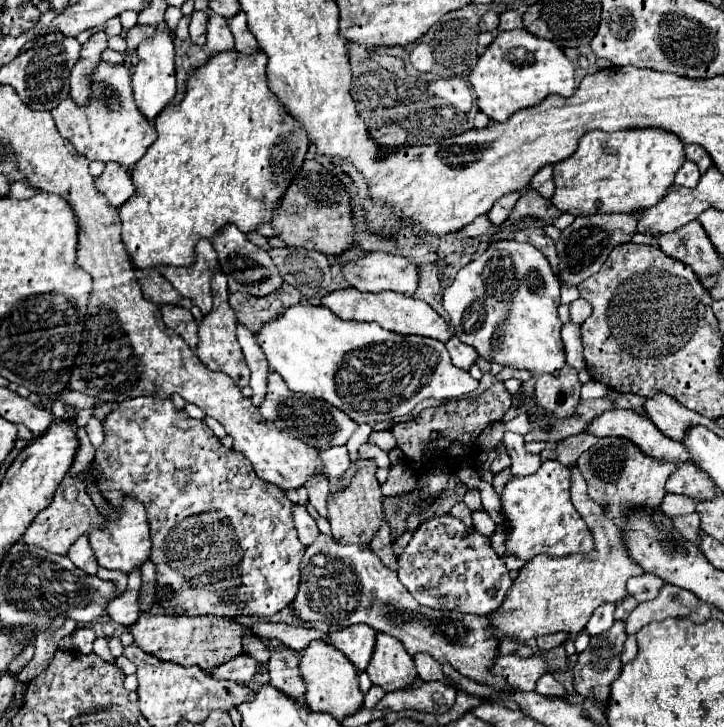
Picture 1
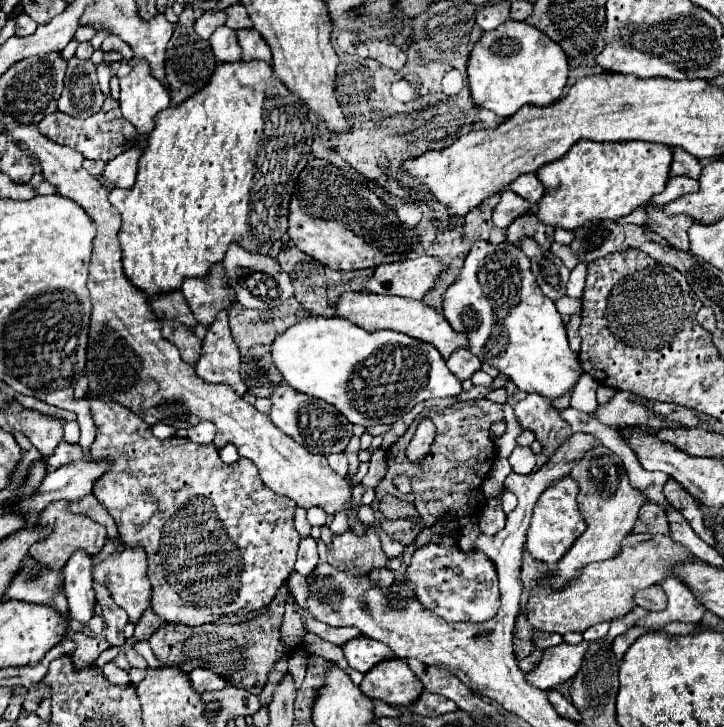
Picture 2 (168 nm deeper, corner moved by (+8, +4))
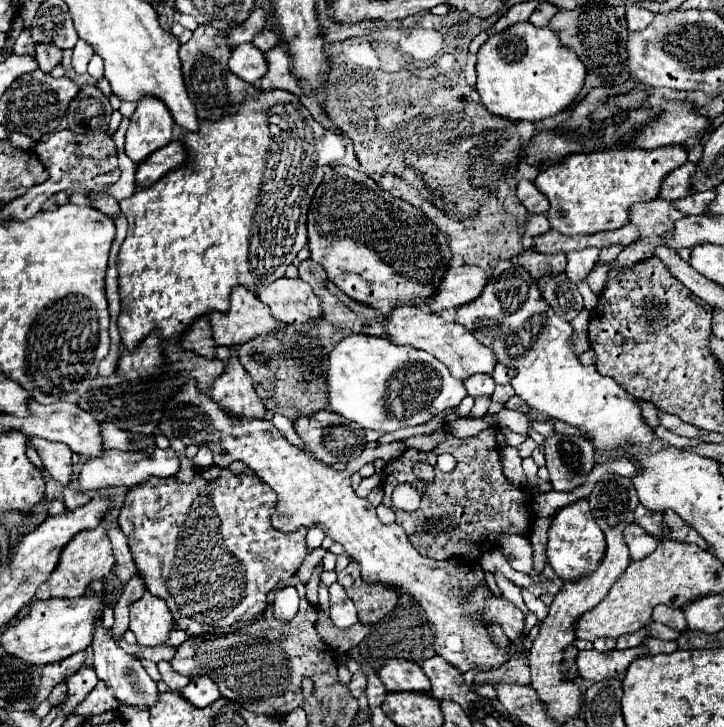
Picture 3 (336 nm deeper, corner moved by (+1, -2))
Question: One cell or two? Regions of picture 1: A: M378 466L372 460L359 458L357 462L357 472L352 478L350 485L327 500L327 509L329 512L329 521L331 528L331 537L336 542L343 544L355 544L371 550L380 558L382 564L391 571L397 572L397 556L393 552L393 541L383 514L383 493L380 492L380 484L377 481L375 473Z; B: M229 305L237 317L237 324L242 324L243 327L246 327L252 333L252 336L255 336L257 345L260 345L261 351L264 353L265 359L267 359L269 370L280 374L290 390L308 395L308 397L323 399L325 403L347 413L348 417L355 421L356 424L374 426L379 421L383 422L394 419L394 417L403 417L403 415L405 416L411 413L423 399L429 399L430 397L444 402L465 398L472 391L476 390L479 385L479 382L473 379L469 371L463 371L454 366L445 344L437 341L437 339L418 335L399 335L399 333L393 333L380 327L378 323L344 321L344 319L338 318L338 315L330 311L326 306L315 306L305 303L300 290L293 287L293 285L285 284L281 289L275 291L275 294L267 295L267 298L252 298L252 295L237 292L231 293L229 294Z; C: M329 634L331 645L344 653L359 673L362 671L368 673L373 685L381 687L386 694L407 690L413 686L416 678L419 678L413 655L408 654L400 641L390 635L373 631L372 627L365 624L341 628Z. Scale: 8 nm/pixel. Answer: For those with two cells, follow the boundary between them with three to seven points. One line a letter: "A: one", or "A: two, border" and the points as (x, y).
A: two, border (384, 517), (381, 526), (371, 540), (371, 547)
B: two, border (304, 302), (290, 306), (274, 320), (267, 322), (255, 335)
C: two, border (377, 632), (375, 647), (365, 669), (366, 671)

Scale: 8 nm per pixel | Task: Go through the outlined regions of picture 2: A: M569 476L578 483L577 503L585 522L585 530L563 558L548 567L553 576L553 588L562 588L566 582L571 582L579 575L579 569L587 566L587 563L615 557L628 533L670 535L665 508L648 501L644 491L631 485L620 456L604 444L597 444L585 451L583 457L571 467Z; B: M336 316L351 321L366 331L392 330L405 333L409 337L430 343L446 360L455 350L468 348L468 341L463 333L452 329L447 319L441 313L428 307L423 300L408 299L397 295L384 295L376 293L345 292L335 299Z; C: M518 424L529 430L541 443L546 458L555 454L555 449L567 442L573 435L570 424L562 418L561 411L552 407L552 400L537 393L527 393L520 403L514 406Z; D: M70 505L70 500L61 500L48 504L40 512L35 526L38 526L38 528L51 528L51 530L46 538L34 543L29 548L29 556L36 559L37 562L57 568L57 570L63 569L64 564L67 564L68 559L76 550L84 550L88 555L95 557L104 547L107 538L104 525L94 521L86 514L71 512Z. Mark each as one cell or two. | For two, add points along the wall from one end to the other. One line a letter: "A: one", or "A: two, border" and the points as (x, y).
A: two, border (647, 500), (637, 512), (632, 528), (633, 531)
B: one
C: one
D: one

